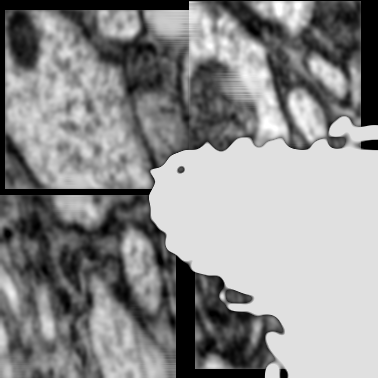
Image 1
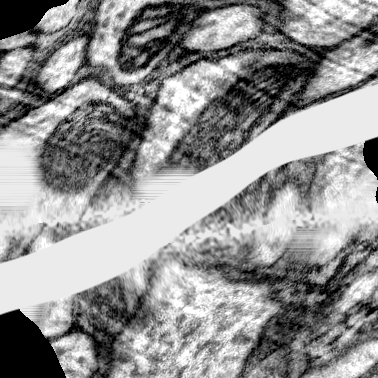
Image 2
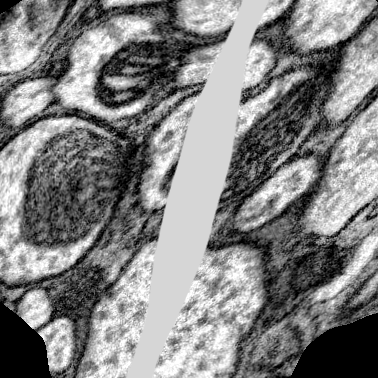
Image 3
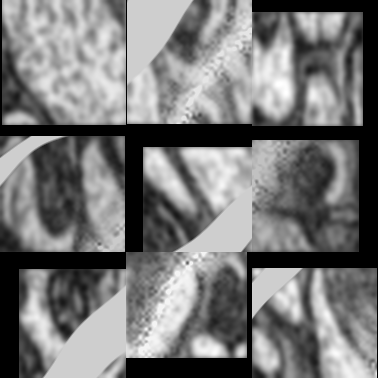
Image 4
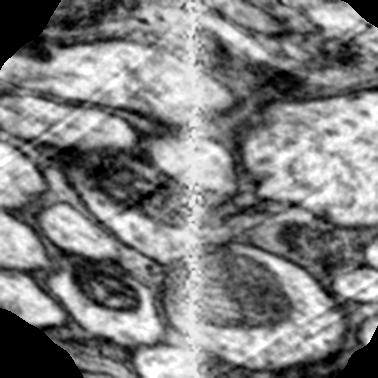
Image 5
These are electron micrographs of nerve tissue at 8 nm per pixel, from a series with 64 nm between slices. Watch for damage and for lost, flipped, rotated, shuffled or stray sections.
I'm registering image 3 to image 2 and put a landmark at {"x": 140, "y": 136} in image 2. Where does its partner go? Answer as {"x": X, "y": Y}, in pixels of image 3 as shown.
{"x": 146, "y": 167}

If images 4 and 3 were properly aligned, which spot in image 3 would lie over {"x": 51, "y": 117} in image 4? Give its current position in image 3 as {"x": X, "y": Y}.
{"x": 79, "y": 356}

